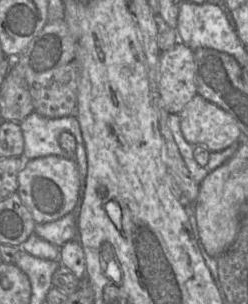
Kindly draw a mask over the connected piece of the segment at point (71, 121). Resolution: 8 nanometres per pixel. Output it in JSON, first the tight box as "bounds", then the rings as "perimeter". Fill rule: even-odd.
{"bounds":[19,112,87,217],"perimeter":[[[33,112],[19,125],[24,138],[23,157],[26,160],[49,155],[75,160],[81,180],[79,200],[74,209],[78,217],[85,189],[87,154],[77,117],[70,115],[61,118],[47,118]],[[64,131],[70,132],[74,136],[75,153],[67,152],[60,147],[58,139]]]}

